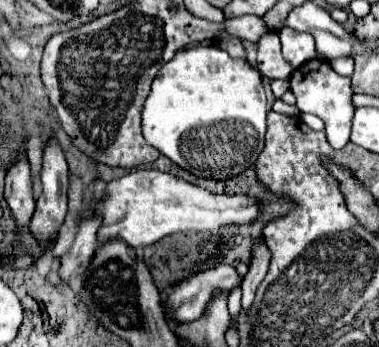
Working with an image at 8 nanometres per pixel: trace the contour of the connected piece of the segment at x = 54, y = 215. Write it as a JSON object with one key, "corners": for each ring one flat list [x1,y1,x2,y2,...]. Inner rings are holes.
{"corners":[[53,135,47,141,41,167,43,193,37,199,35,213,31,217,31,231,37,241,45,243,55,239,63,219,67,215,67,161,59,147,57,137]]}

